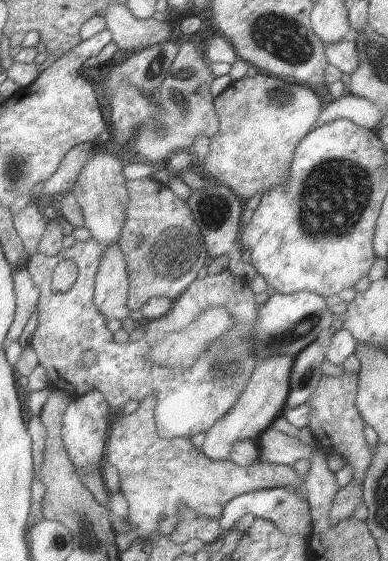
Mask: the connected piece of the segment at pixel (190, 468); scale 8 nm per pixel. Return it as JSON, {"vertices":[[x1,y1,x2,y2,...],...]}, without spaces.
{"vertices":[[146,395,130,415,112,415,108,433,108,447,104,453,106,465,112,465,118,473,120,493,128,503,128,517,124,519,140,539,152,533,162,537,170,535,182,521,178,505,208,519,220,519,222,509,238,495,260,489,300,489,302,477,298,477,292,465,266,463,256,459,252,465,236,465,230,459,210,459,194,447,192,439,162,439,156,433,156,397]]}

